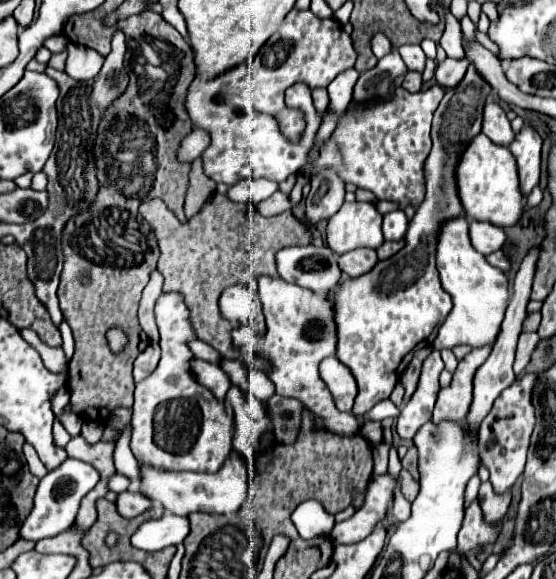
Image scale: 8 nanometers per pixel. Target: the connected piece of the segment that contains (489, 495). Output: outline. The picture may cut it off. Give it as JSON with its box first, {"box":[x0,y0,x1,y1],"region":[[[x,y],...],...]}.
{"box":[478,481,510,521],"region":[[[490,481],[486,483],[486,487],[480,487],[480,493],[478,493],[478,499],[480,499],[480,505],[482,505],[482,511],[484,511],[484,517],[486,521],[498,521],[500,517],[504,517],[504,513],[508,511],[508,505],[510,505],[510,491],[506,493],[500,493],[496,495]]]}

